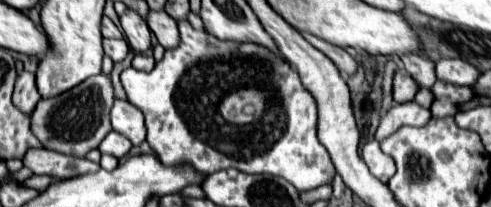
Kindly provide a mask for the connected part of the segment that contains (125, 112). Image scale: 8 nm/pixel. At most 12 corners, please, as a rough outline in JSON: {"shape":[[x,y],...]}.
{"shape":[[116,100],[112,130],[134,146],[146,140],[144,116],[128,100]]}

